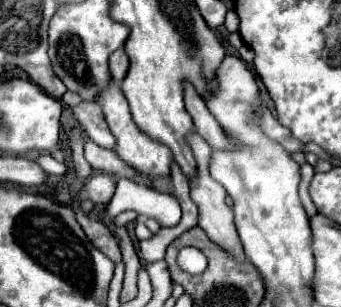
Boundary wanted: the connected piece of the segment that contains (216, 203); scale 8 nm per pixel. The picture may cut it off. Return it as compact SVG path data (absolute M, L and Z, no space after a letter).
M190 132L186 142L190 144L192 148L192 154L196 158L196 176L190 180L190 198L194 200L194 204L198 206L198 226L206 230L208 238L216 244L222 244L230 254L236 254L236 258L246 260L244 256L244 250L242 250L242 244L238 240L238 234L236 234L236 226L234 226L234 214L232 214L232 208L226 206L226 190L210 178L208 174L208 162L210 162L210 152L212 148L208 146L208 142L204 142L204 138L200 138L196 132Z

